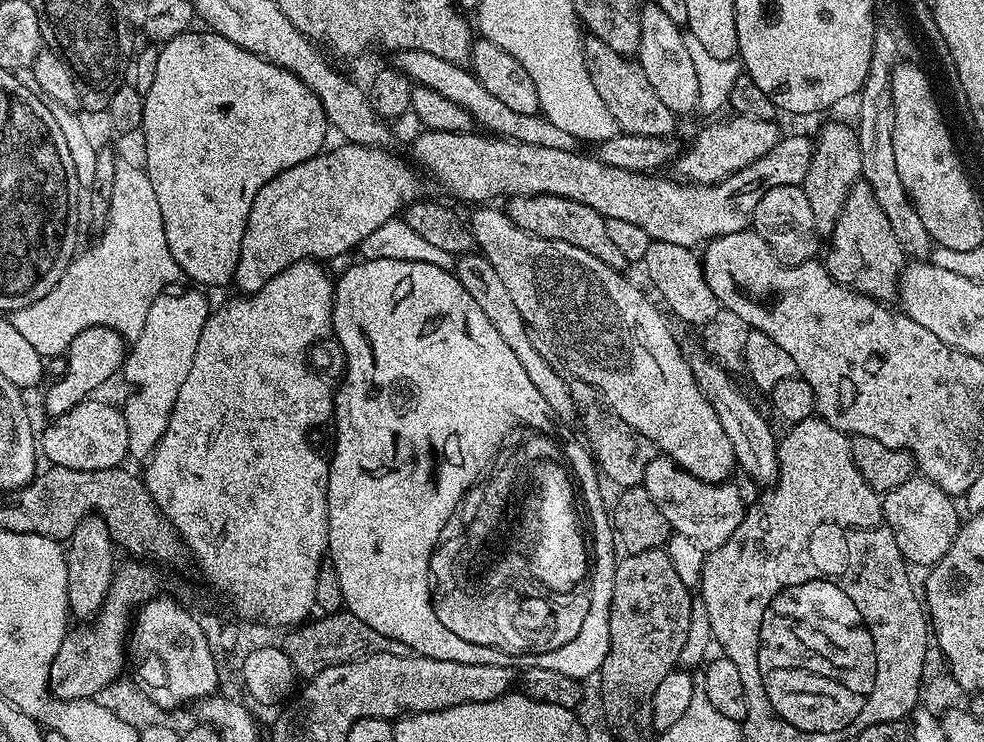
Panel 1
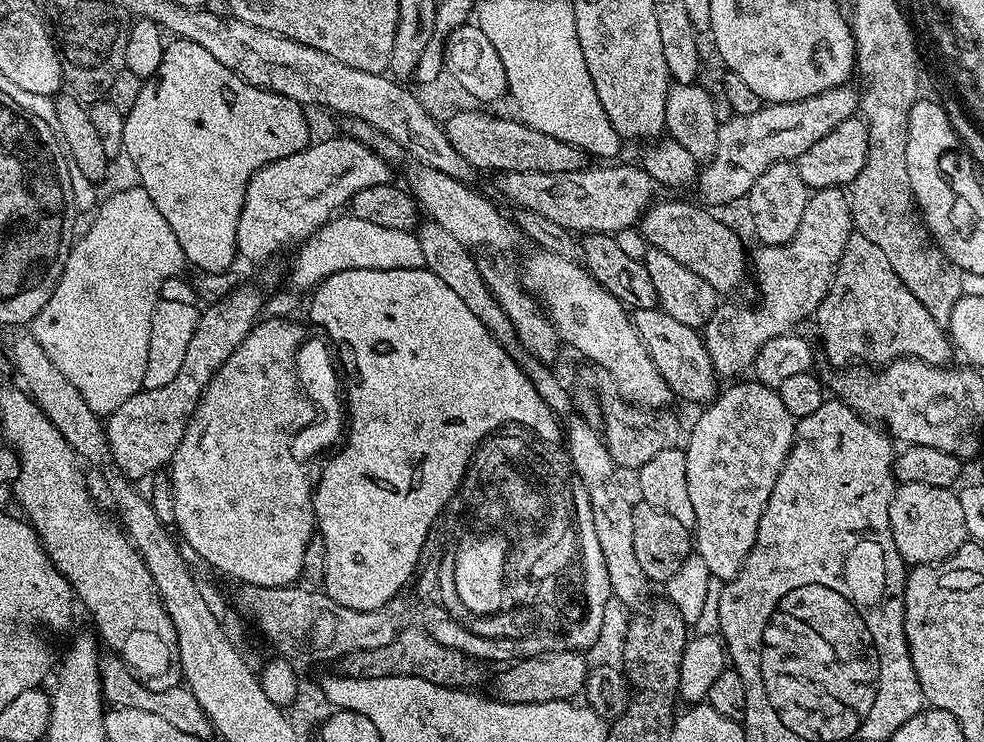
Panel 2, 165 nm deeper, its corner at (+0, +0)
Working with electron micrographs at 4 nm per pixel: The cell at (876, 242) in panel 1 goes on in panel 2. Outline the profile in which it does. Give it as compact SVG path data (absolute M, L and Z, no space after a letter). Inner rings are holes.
M853 234L846 242L828 293L814 318L820 322L825 354L832 363L844 364L840 366L849 365L846 363L850 360L887 362L901 356L912 356L927 364L947 365L951 361L948 359L954 356L953 343L941 321L933 318L930 310L906 290L880 247L859 234Z

